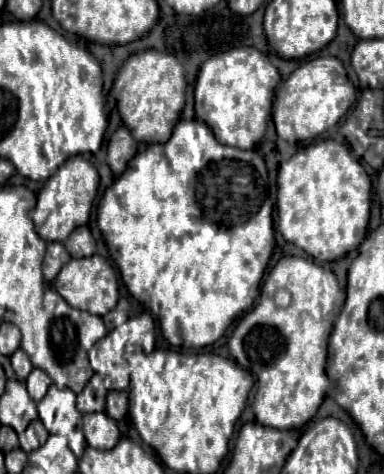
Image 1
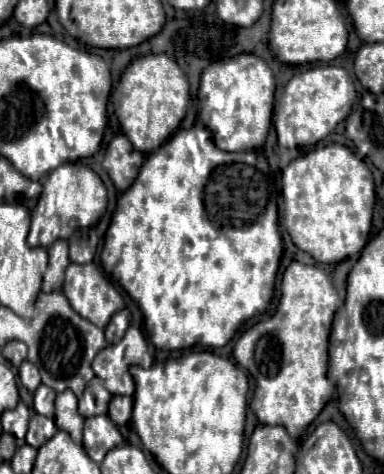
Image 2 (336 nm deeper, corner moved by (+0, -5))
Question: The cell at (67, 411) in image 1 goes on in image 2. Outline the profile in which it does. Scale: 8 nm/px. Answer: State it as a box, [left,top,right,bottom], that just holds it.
[54,390,84,444]

